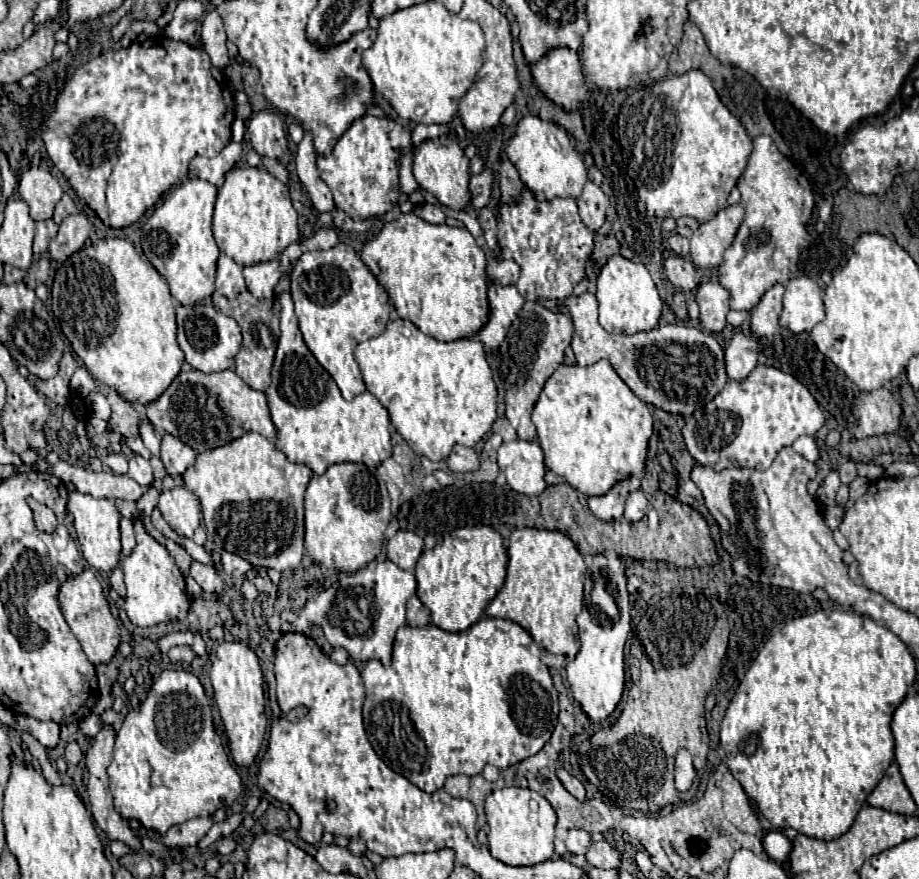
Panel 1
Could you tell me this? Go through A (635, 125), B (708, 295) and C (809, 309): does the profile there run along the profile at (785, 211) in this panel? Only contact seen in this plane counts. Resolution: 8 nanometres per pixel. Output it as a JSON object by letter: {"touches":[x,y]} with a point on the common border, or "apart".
{"A":{"touches":[746,164]},"B":{"touches":[726,289]},"C":{"touches":[790,278]}}

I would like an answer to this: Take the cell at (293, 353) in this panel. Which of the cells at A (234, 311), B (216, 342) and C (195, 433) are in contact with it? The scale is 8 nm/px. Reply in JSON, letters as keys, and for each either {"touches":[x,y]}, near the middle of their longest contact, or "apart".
{"A":{"touches":[273,360]},"B":"apart","C":{"touches":[270,415]}}

